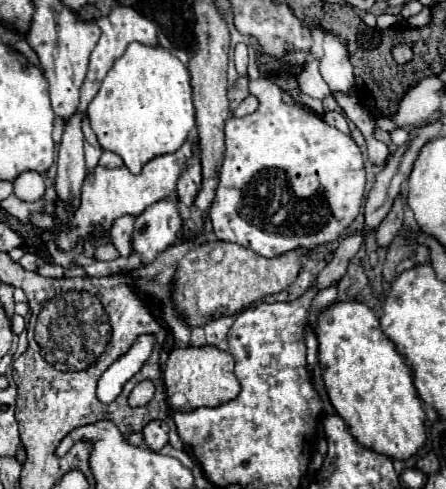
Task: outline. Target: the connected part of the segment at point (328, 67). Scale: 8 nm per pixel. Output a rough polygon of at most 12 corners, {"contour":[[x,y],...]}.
{"contour":[[327,33],[321,75],[331,93],[355,81],[345,45]]}

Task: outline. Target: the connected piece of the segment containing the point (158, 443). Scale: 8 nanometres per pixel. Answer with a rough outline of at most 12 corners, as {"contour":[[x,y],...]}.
{"contour":[[151,421],[143,429],[143,439],[151,451],[167,445],[167,425]]}

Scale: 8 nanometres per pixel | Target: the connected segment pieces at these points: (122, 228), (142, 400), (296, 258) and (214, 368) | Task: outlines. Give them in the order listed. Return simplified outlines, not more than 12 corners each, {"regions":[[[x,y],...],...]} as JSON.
{"regions":[[[123,215],[109,229],[111,243],[123,257],[133,255],[135,217]],[[141,381],[129,395],[129,405],[147,405],[153,397],[153,383]],[[209,241],[177,265],[189,327],[287,289],[307,261]],[[217,347],[169,353],[167,397],[217,407],[241,391],[233,355]]]}

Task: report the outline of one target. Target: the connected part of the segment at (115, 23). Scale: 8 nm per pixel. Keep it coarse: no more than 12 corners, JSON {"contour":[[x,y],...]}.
{"contour":[[117,5],[93,21],[101,37],[81,85],[85,141],[99,147],[87,105],[129,43],[159,47],[159,29]]}

